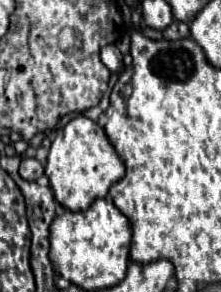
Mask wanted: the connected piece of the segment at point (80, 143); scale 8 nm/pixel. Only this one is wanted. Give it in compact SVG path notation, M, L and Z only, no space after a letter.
M78 115L52 141L46 161L46 175L50 179L50 187L54 191L56 201L64 209L86 211L94 199L106 197L114 181L124 177L124 163L108 141L104 129L96 121Z

